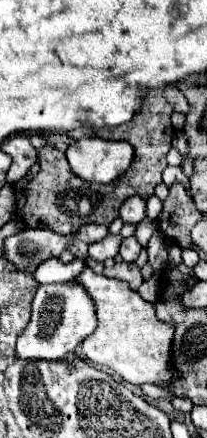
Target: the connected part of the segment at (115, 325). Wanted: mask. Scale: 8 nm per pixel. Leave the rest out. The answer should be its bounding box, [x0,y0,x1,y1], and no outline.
[73,267,175,385]

